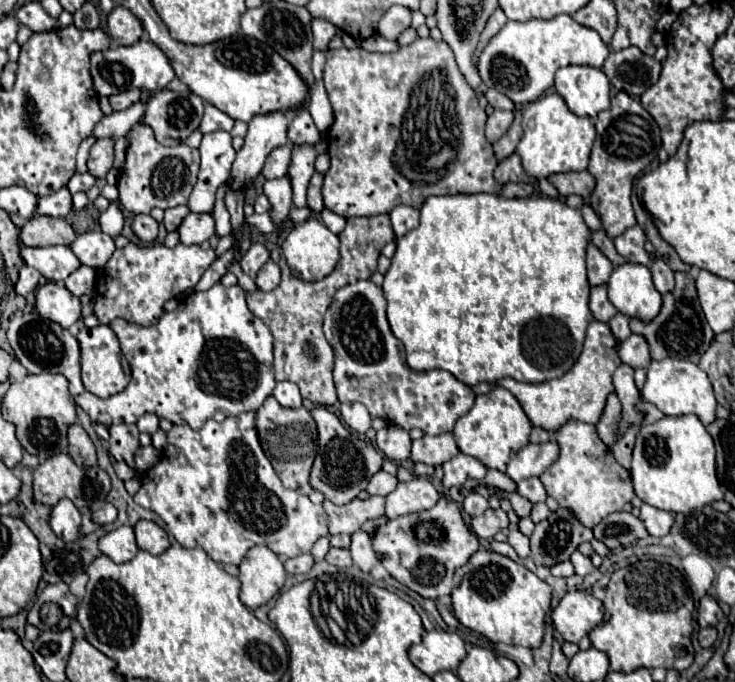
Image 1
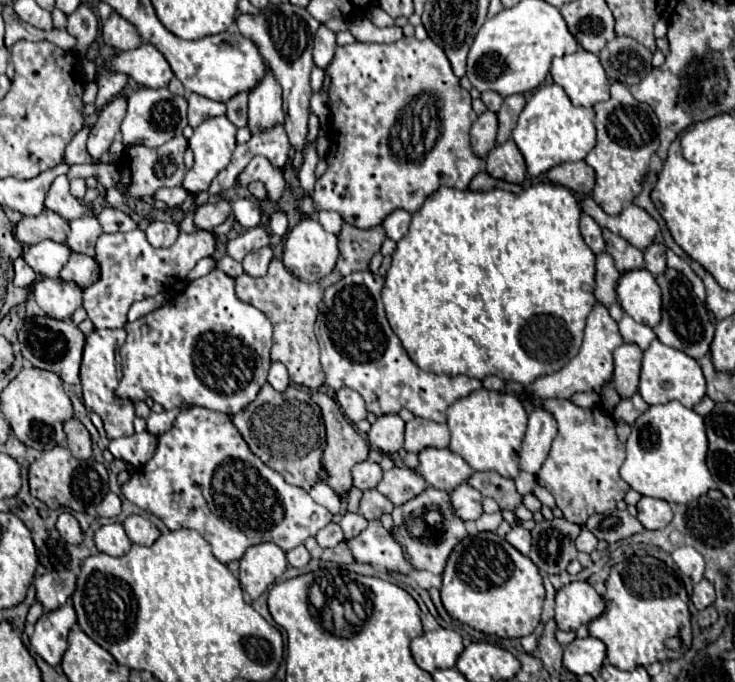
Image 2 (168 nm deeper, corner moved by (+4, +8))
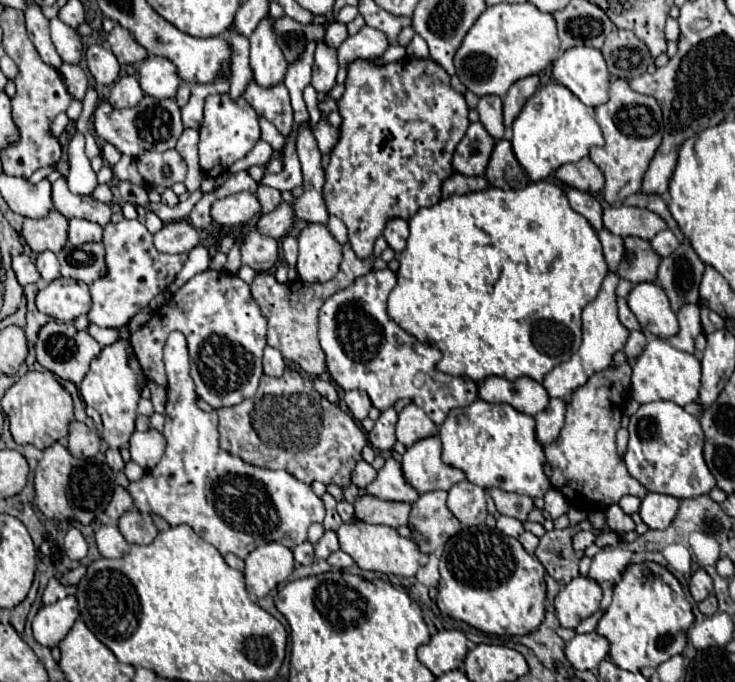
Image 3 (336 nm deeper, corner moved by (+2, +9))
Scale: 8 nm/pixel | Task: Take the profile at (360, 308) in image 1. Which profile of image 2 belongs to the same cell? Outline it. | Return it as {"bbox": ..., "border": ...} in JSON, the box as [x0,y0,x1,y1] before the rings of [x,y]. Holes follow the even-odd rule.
{"bbox":[316,270,482,422],"border":[[[370,270],[352,272],[350,276],[342,278],[340,282],[332,284],[330,288],[326,288],[322,304],[320,304],[318,322],[316,322],[316,338],[320,344],[320,360],[322,360],[322,368],[326,374],[326,384],[332,390],[352,388],[352,390],[360,392],[362,398],[366,400],[368,412],[372,412],[376,416],[398,414],[400,408],[408,408],[414,416],[428,418],[434,422],[446,422],[448,406],[452,406],[458,398],[464,398],[470,392],[482,388],[482,382],[476,378],[468,378],[468,376],[450,376],[450,380],[448,380],[448,376],[438,376],[434,372],[420,370],[410,360],[400,338],[394,334],[394,330],[390,328],[390,324],[386,320],[384,304],[380,298],[382,288],[384,288],[384,278],[372,274]]]}

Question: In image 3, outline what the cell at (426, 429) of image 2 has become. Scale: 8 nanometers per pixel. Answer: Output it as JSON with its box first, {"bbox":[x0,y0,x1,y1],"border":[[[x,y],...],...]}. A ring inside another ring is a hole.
{"bbox":[396,403,438,447],"border":[[[410,403],[398,413],[396,437],[402,445],[412,447],[416,441],[434,435],[438,435],[438,427],[434,425],[434,421],[430,421],[430,417],[426,417],[426,413],[418,405]]]}

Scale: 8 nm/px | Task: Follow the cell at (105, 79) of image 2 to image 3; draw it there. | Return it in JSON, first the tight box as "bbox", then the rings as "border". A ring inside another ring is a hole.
{"bbox":[86,45,118,85],"border":[[[90,45],[86,49],[86,61],[92,77],[98,85],[112,85],[118,79],[118,59],[106,45]]]}

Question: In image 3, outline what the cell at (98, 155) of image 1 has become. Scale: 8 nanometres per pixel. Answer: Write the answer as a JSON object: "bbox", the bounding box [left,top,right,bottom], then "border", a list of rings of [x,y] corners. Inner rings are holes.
{"bbox":[108,75,144,109],"border":[[[126,75],[126,77],[120,77],[120,79],[112,85],[108,103],[110,103],[112,107],[116,107],[116,109],[126,109],[126,107],[134,107],[142,97],[144,97],[144,93],[142,93],[136,77]]]}

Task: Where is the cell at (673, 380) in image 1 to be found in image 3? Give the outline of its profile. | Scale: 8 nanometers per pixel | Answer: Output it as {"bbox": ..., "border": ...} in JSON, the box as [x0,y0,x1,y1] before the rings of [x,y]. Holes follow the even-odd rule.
{"bbox":[632,337,700,405],"border":[[[652,337],[632,367],[632,397],[642,405],[656,399],[668,399],[678,405],[688,405],[698,399],[700,391],[700,361],[696,355],[670,347],[660,337]]]}

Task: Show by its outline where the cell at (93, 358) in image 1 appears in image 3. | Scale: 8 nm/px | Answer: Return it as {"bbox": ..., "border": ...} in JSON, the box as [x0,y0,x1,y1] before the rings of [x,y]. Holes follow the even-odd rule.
{"bbox":[80,327,146,449],"border":[[[122,327],[118,341],[102,347],[100,355],[90,363],[90,371],[80,383],[80,393],[86,405],[94,407],[102,415],[102,423],[104,423],[102,435],[110,447],[118,447],[118,449],[126,447],[126,441],[130,439],[130,433],[134,431],[140,391],[144,385],[146,385],[146,377],[142,375],[140,365],[136,363],[136,357],[132,355],[128,327]]]}

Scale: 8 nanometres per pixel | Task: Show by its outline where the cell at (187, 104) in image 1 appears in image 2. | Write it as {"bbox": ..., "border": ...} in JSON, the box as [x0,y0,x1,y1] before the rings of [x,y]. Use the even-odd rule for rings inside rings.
{"bbox":[120,88,186,148],"border":[[[140,88],[128,98],[128,112],[126,118],[120,124],[120,136],[124,146],[134,146],[134,144],[144,144],[150,148],[158,148],[164,142],[172,140],[174,136],[182,134],[186,128],[186,98],[172,94],[168,88]]]}

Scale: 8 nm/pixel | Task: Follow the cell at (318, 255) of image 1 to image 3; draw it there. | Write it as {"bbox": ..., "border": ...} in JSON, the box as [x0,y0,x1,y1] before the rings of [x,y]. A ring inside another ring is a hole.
{"bbox":[296,223,342,283],"border":[[[308,223],[300,235],[298,235],[298,263],[296,263],[296,273],[302,281],[306,283],[316,283],[316,281],[328,281],[330,277],[334,277],[340,269],[342,263],[342,245],[330,235],[330,231],[326,229],[326,225],[322,223]]]}

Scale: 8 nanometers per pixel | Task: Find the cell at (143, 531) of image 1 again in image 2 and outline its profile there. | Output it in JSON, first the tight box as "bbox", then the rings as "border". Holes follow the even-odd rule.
{"bbox":[122,516,160,546],"border":[[[128,516],[122,526],[124,526],[128,538],[134,544],[140,544],[140,546],[152,546],[156,542],[156,538],[160,536],[158,528],[154,524],[150,524],[150,520],[146,520],[142,516]]]}

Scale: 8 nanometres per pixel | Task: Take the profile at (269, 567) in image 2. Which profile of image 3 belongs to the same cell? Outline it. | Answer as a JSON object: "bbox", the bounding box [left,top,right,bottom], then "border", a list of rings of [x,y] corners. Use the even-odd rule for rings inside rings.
{"bbox":[246,543,294,597],"border":[[[266,543],[246,557],[246,589],[254,597],[266,597],[276,585],[284,583],[294,569],[294,557],[282,543]]]}

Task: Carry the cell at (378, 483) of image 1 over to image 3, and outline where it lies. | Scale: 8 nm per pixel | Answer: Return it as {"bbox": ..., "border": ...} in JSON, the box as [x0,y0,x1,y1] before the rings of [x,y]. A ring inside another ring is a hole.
{"bbox":[352,461,378,489],"border":[[[358,461],[356,467],[354,467],[354,471],[352,471],[352,483],[358,485],[360,489],[366,489],[374,481],[376,475],[378,475],[378,471],[370,463]]]}

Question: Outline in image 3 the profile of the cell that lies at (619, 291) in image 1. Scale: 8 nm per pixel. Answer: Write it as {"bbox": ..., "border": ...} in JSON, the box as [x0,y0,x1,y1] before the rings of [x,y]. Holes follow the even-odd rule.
{"bbox":[628,283,678,337],"border":[[[658,283],[634,285],[628,295],[628,305],[644,331],[656,337],[672,337],[678,333],[678,319]]]}

